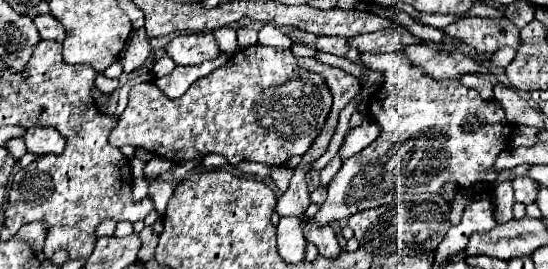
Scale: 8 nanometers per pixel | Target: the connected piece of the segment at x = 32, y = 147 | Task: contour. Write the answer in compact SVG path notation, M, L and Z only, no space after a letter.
M35 126L29 128L23 136L25 144L27 144L27 152L33 154L63 154L65 150L65 138L55 132L53 128L43 128L43 126Z

